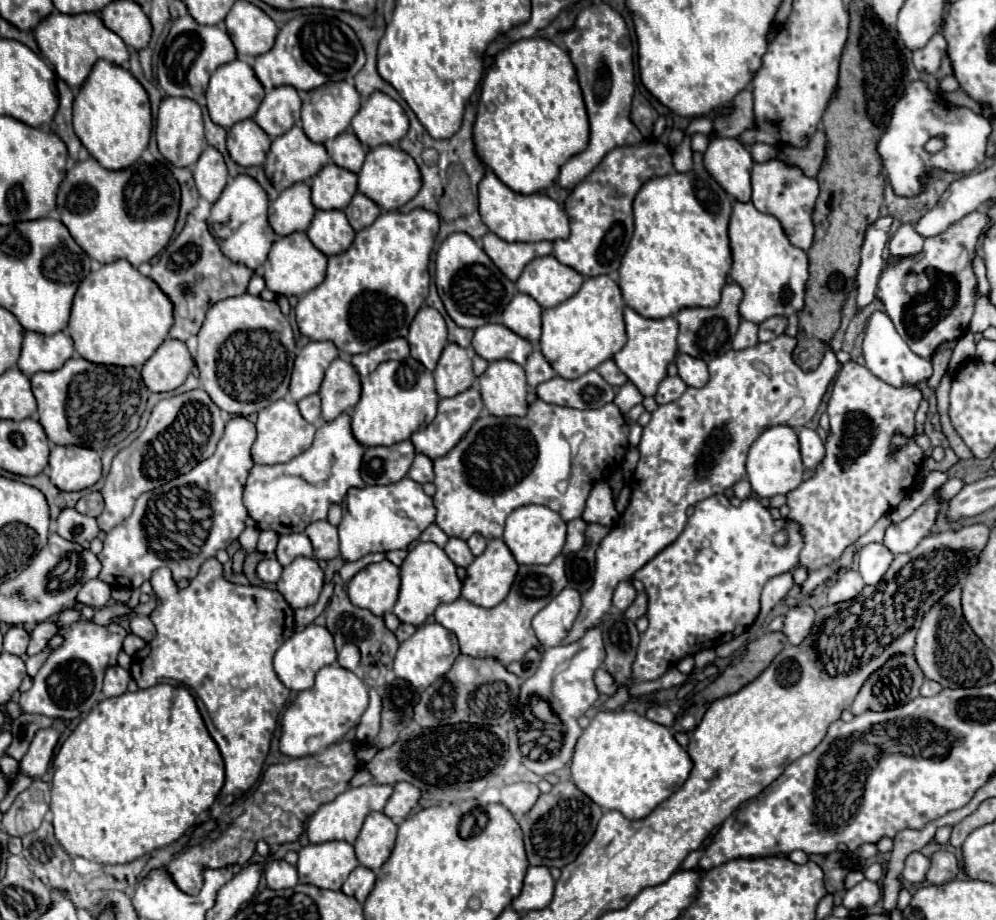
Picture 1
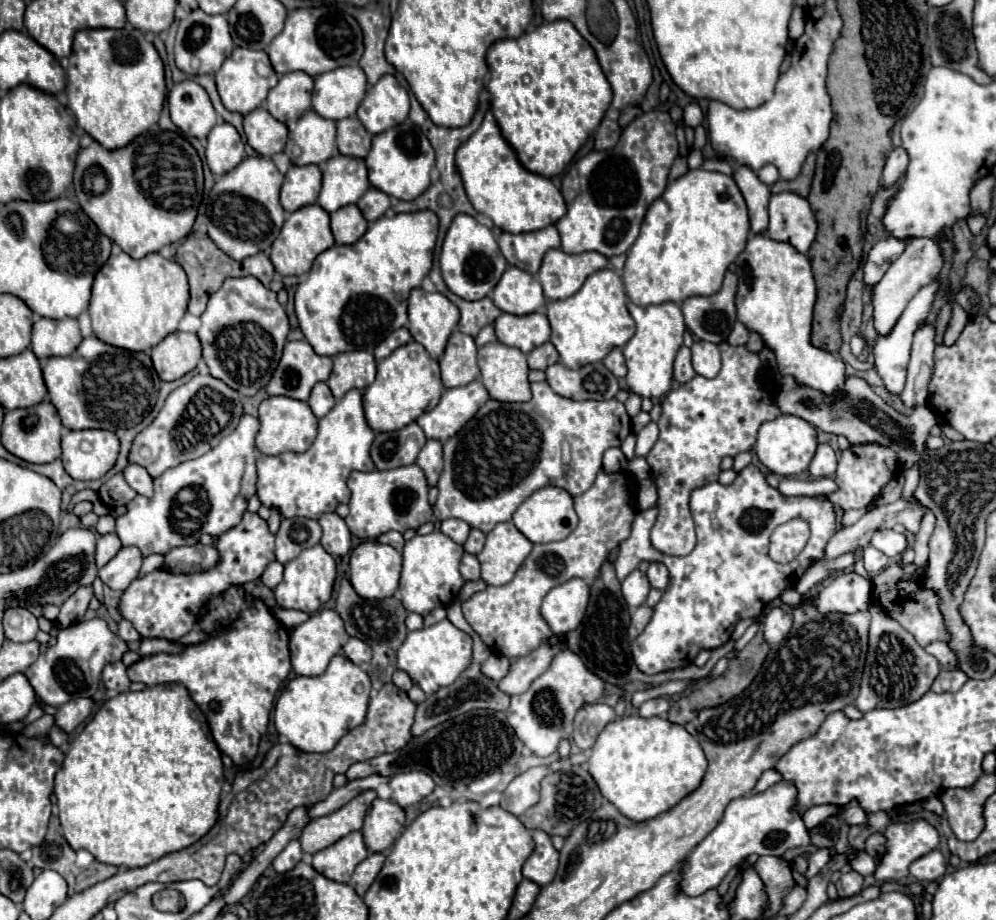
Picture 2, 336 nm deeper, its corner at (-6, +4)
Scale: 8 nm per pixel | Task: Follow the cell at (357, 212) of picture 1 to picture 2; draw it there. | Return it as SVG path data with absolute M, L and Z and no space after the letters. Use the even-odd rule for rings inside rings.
M368 188L366 194L358 200L358 208L368 222L374 222L390 208L390 196L378 188Z

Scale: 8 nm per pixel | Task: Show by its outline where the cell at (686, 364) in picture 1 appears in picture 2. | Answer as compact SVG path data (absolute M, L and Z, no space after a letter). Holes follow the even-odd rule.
M696 340L692 344L692 366L700 376L714 378L720 372L718 346L706 340Z

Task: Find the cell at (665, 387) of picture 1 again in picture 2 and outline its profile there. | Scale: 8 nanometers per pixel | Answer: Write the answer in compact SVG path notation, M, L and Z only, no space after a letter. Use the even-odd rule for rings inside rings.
M682 346L676 354L676 360L674 360L674 378L684 384L688 380L692 380L696 376L694 368L692 368L692 362L690 362L690 348Z

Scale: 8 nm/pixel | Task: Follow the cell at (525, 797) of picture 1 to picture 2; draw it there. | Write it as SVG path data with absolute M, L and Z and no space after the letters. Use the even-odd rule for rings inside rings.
M530 768L524 774L516 776L508 788L502 792L500 806L514 816L522 816L532 804L536 804L540 794L540 780L546 776L546 768Z

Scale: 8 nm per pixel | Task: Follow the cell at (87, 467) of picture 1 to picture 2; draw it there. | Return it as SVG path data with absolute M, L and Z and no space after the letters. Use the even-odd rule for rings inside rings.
M66 430L62 436L62 464L76 480L98 480L114 464L120 452L118 436L110 430Z

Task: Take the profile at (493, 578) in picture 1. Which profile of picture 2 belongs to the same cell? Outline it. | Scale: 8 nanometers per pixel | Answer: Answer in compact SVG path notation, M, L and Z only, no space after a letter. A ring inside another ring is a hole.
M508 520L496 524L494 530L486 534L484 550L478 554L482 564L482 580L490 586L508 584L524 558L532 550L532 542Z

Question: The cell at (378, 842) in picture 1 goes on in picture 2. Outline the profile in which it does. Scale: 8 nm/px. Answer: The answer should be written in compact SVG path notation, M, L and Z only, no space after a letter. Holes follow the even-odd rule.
M376 798L364 818L362 834L364 842L372 852L388 850L404 828L404 810L394 800Z

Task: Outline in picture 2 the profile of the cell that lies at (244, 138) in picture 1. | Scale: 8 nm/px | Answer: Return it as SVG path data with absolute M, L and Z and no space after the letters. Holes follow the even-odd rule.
M256 108L244 116L244 132L248 144L262 156L274 156L284 150L288 128L276 120L266 108Z

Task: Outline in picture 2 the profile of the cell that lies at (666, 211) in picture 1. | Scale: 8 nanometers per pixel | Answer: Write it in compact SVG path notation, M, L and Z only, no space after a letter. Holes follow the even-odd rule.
M704 168L688 170L684 176L666 186L664 194L648 208L640 236L632 244L624 264L624 288L628 298L638 306L684 302L690 296L712 296L720 290L724 272L744 250L750 232L748 210L740 188L732 176L720 172L708 172Z

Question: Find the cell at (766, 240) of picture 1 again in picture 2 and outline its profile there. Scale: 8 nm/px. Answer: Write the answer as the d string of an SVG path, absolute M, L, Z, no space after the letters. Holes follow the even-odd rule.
M764 234L750 236L746 250L736 258L734 272L738 276L736 312L738 320L758 332L764 344L774 352L782 374L790 374L796 384L820 390L828 398L844 394L846 364L832 352L820 352L812 346L812 310L816 302L816 284L810 260L796 252L790 244L774 242Z

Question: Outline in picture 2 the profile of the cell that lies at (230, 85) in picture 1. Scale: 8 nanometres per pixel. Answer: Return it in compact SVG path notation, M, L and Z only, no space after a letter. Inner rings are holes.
M234 48L234 52L224 60L220 70L216 72L216 86L218 86L218 92L220 92L222 104L232 112L240 112L240 114L246 116L248 112L252 112L252 110L256 110L258 106L264 104L268 90L272 88L270 78L274 78L274 68L272 68L268 54L264 50ZM266 70L268 70L268 74L264 76L262 72L266 72Z

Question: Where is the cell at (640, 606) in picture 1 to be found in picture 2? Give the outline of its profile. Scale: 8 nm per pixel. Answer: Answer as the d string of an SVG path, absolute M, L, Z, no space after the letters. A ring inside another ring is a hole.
M650 562L650 568L648 568L648 578L650 578L650 584L652 588L658 588L658 590L664 590L668 586L668 570L664 564L660 562Z

